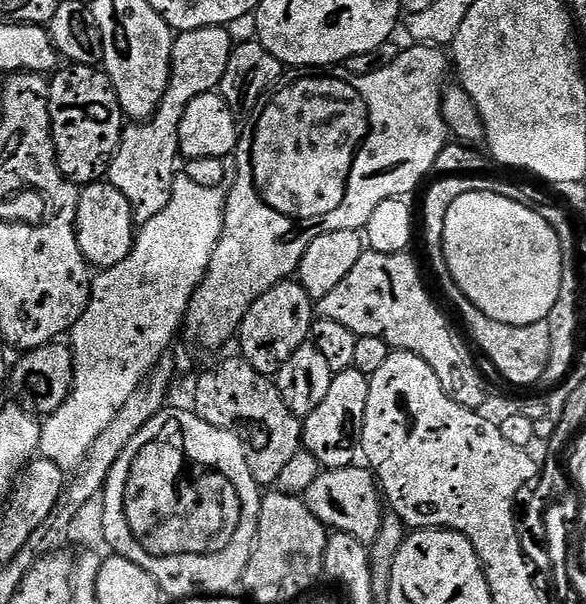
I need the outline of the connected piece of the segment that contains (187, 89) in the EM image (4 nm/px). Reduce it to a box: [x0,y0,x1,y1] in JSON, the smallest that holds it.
[106,25,233,222]

